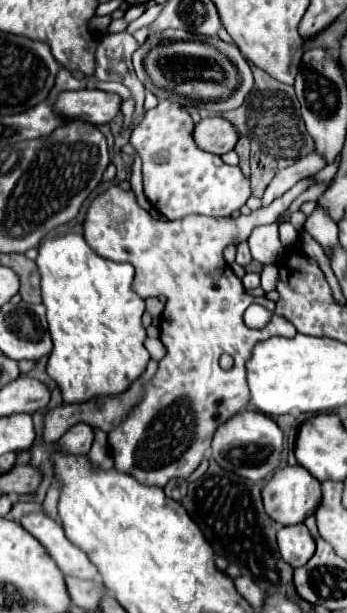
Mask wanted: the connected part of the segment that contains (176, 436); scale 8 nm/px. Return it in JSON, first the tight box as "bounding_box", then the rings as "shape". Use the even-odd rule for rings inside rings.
{"bounding_box":[85,180,309,488],"shape":[[[309,180],[297,182],[291,190],[287,190],[283,196],[275,198],[269,206],[251,212],[249,216],[227,216],[227,218],[211,218],[201,214],[191,214],[179,220],[163,222],[153,220],[147,210],[143,210],[133,192],[123,192],[119,186],[109,188],[105,194],[101,194],[89,208],[85,218],[85,240],[87,244],[103,258],[113,262],[129,262],[135,268],[133,278],[133,292],[141,298],[149,296],[165,296],[165,312],[161,316],[161,342],[167,348],[165,358],[159,362],[159,370],[153,376],[153,380],[145,386],[145,400],[127,416],[125,422],[121,422],[113,432],[107,434],[109,452],[115,460],[115,468],[123,474],[133,476],[137,482],[147,486],[159,486],[163,488],[171,478],[189,478],[195,468],[199,466],[205,450],[211,444],[211,436],[215,430],[229,420],[235,412],[249,406],[251,394],[247,388],[247,370],[245,362],[251,358],[251,352],[257,342],[263,342],[273,336],[289,336],[293,338],[297,334],[295,326],[285,316],[273,316],[261,330],[247,328],[243,322],[243,312],[251,304],[261,304],[269,310],[275,310],[275,302],[261,298],[251,298],[245,290],[241,280],[233,274],[233,270],[223,260],[223,250],[229,244],[241,244],[247,242],[253,228],[263,224],[273,224],[277,216],[301,194],[305,192]],[[229,354],[233,356],[235,364],[231,370],[221,370],[219,356]]]}

